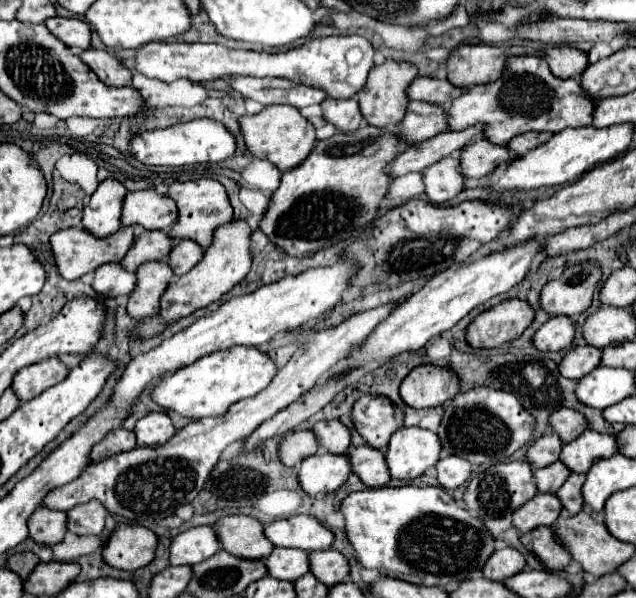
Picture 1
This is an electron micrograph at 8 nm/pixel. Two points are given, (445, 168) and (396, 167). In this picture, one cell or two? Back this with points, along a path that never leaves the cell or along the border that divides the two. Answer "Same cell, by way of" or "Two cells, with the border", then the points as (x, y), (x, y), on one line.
Two cells, with the border (423, 172), (426, 167), (437, 163), (440, 159), (459, 154)

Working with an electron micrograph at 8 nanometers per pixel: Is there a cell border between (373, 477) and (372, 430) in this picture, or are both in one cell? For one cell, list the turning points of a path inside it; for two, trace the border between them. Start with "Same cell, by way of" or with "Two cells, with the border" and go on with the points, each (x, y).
Two cells, with the border (366, 444), (368, 444), (370, 447), (373, 447), (374, 449), (384, 451)

